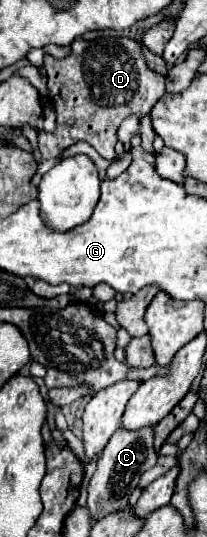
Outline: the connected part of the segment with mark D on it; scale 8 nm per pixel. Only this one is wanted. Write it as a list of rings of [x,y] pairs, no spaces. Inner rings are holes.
[[[78,38],[70,56],[58,60],[46,54],[44,68],[48,70],[48,98],[56,112],[56,130],[38,136],[38,150],[44,158],[54,158],[70,144],[86,140],[102,158],[112,160],[118,142],[116,130],[122,120],[128,116],[142,120],[166,92],[166,78],[146,66],[140,44],[132,38]]]

